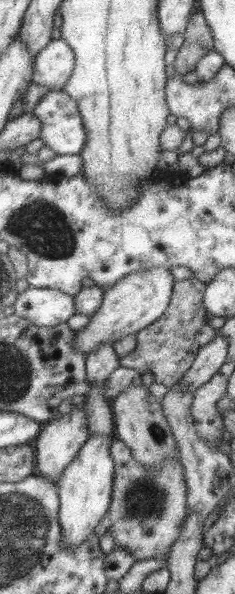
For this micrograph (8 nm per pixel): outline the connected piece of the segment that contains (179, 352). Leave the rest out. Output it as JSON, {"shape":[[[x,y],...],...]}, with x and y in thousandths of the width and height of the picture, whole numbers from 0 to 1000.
{"shape":[[[804,466],[745,473],[732,480],[723,505],[702,524],[647,545],[574,561],[579,582],[562,593],[506,604],[528,620],[570,621],[621,633],[638,641],[732,650],[809,620],[847,582],[826,564],[872,540],[881,525],[860,512],[872,478]]]}

